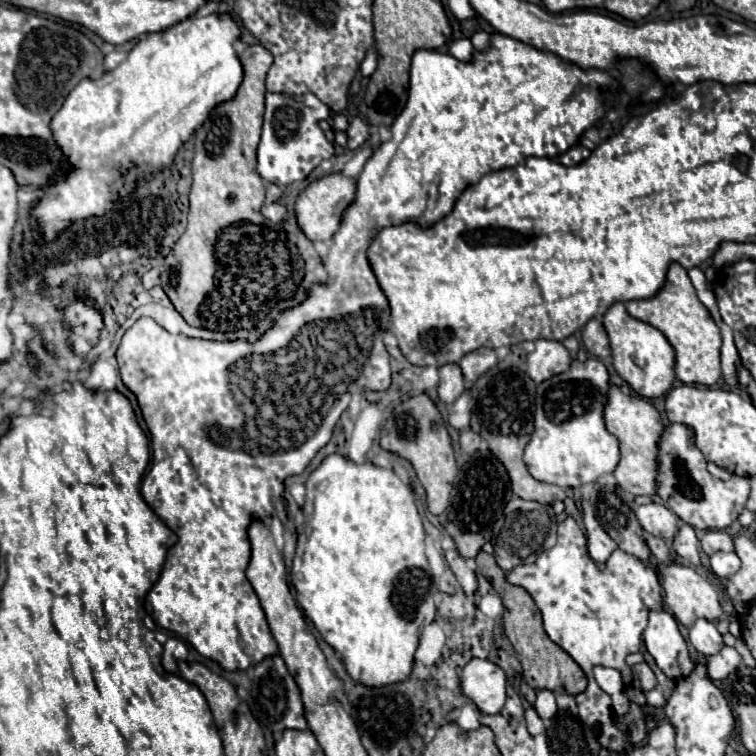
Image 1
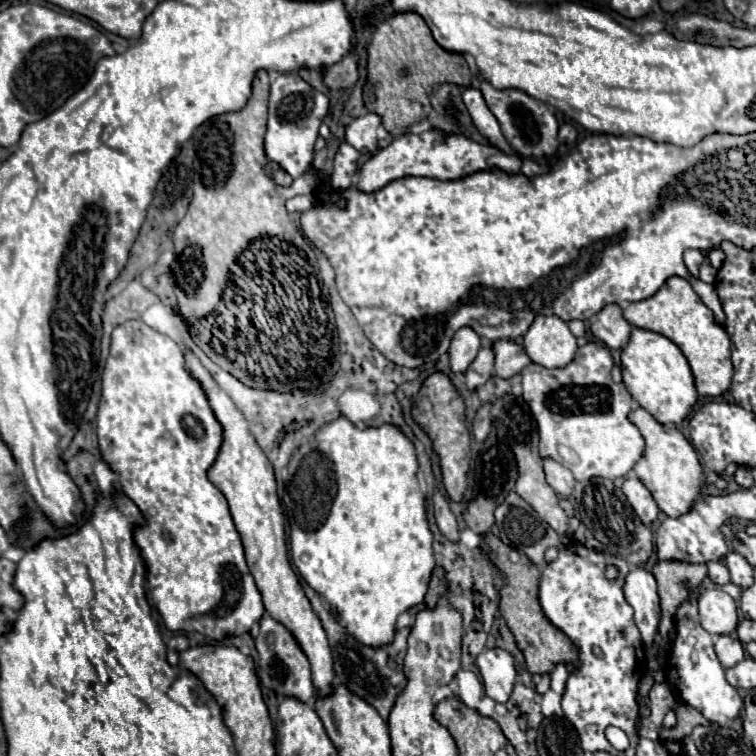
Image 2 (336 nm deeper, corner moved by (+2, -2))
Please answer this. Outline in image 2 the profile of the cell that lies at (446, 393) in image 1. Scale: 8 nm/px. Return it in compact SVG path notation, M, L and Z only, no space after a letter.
M463 326L461 330L457 330L457 334L451 340L451 348L449 348L451 370L465 372L469 364L473 362L473 358L477 356L479 346L481 346L481 338L473 328Z

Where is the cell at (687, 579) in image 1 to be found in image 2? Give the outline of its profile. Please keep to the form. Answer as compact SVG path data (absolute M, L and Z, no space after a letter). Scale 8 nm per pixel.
M705 588L701 592L699 616L701 616L701 626L713 636L735 632L739 622L735 600L721 588Z

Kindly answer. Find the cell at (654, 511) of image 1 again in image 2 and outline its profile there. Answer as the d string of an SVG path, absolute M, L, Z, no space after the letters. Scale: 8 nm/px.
M629 476L625 482L623 482L623 494L627 496L629 504L633 506L633 510L637 512L637 516L645 522L645 524L651 524L657 514L659 514L659 506L655 504L651 492L645 488L645 484L635 478L635 476Z

